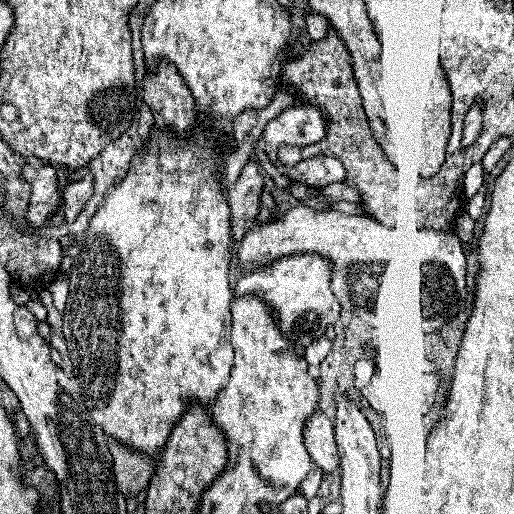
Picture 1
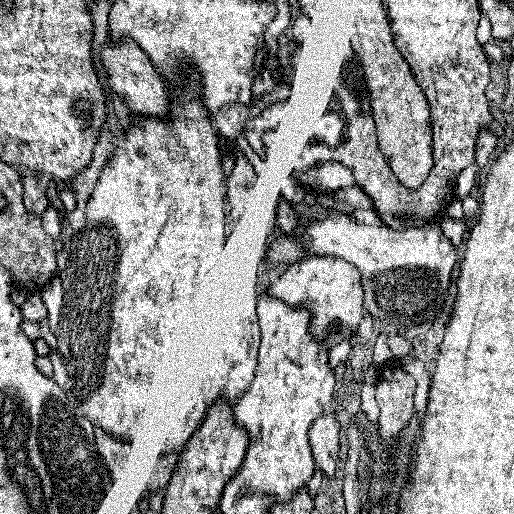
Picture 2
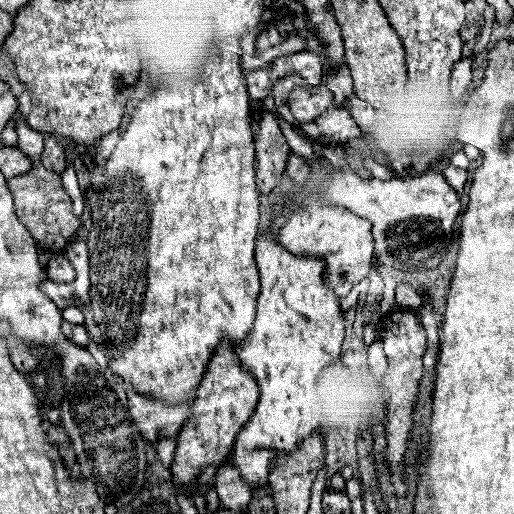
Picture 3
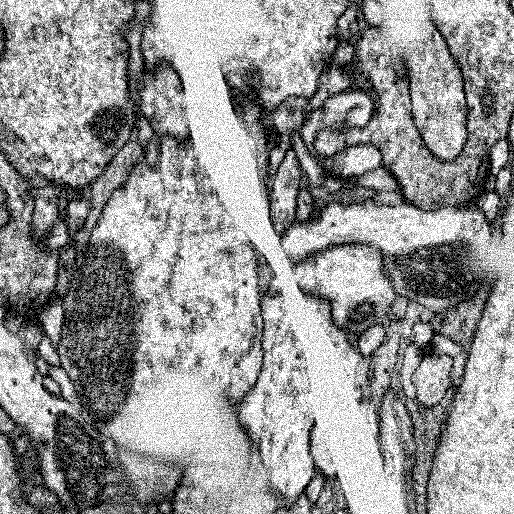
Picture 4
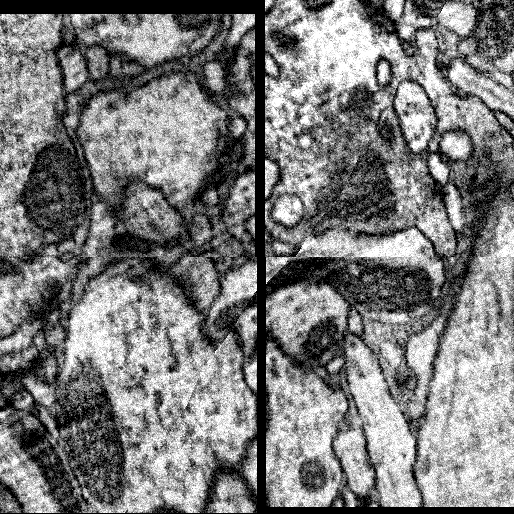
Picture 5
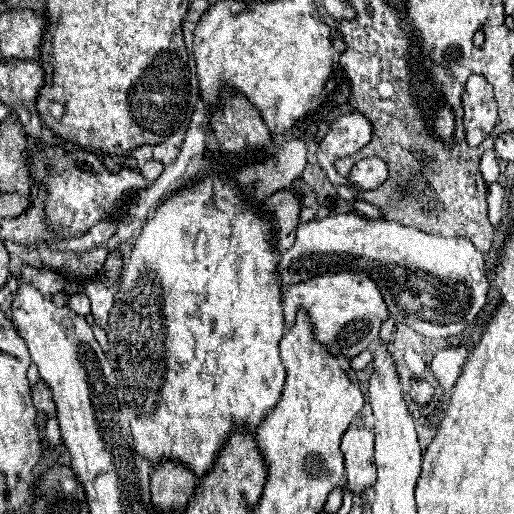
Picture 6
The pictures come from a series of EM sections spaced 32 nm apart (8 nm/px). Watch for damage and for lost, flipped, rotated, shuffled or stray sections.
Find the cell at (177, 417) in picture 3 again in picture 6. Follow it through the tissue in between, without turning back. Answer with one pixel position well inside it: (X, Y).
(173, 487)

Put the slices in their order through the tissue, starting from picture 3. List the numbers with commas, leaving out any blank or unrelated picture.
3, 2, 4, 1, 6, 5

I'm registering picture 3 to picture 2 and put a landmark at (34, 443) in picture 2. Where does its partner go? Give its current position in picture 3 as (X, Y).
(66, 408)

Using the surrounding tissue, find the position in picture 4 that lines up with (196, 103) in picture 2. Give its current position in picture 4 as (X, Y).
(255, 98)

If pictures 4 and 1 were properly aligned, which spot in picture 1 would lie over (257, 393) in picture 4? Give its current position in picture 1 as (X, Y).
(231, 385)

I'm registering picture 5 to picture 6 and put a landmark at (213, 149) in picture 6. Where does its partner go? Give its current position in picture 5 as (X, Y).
(119, 235)

